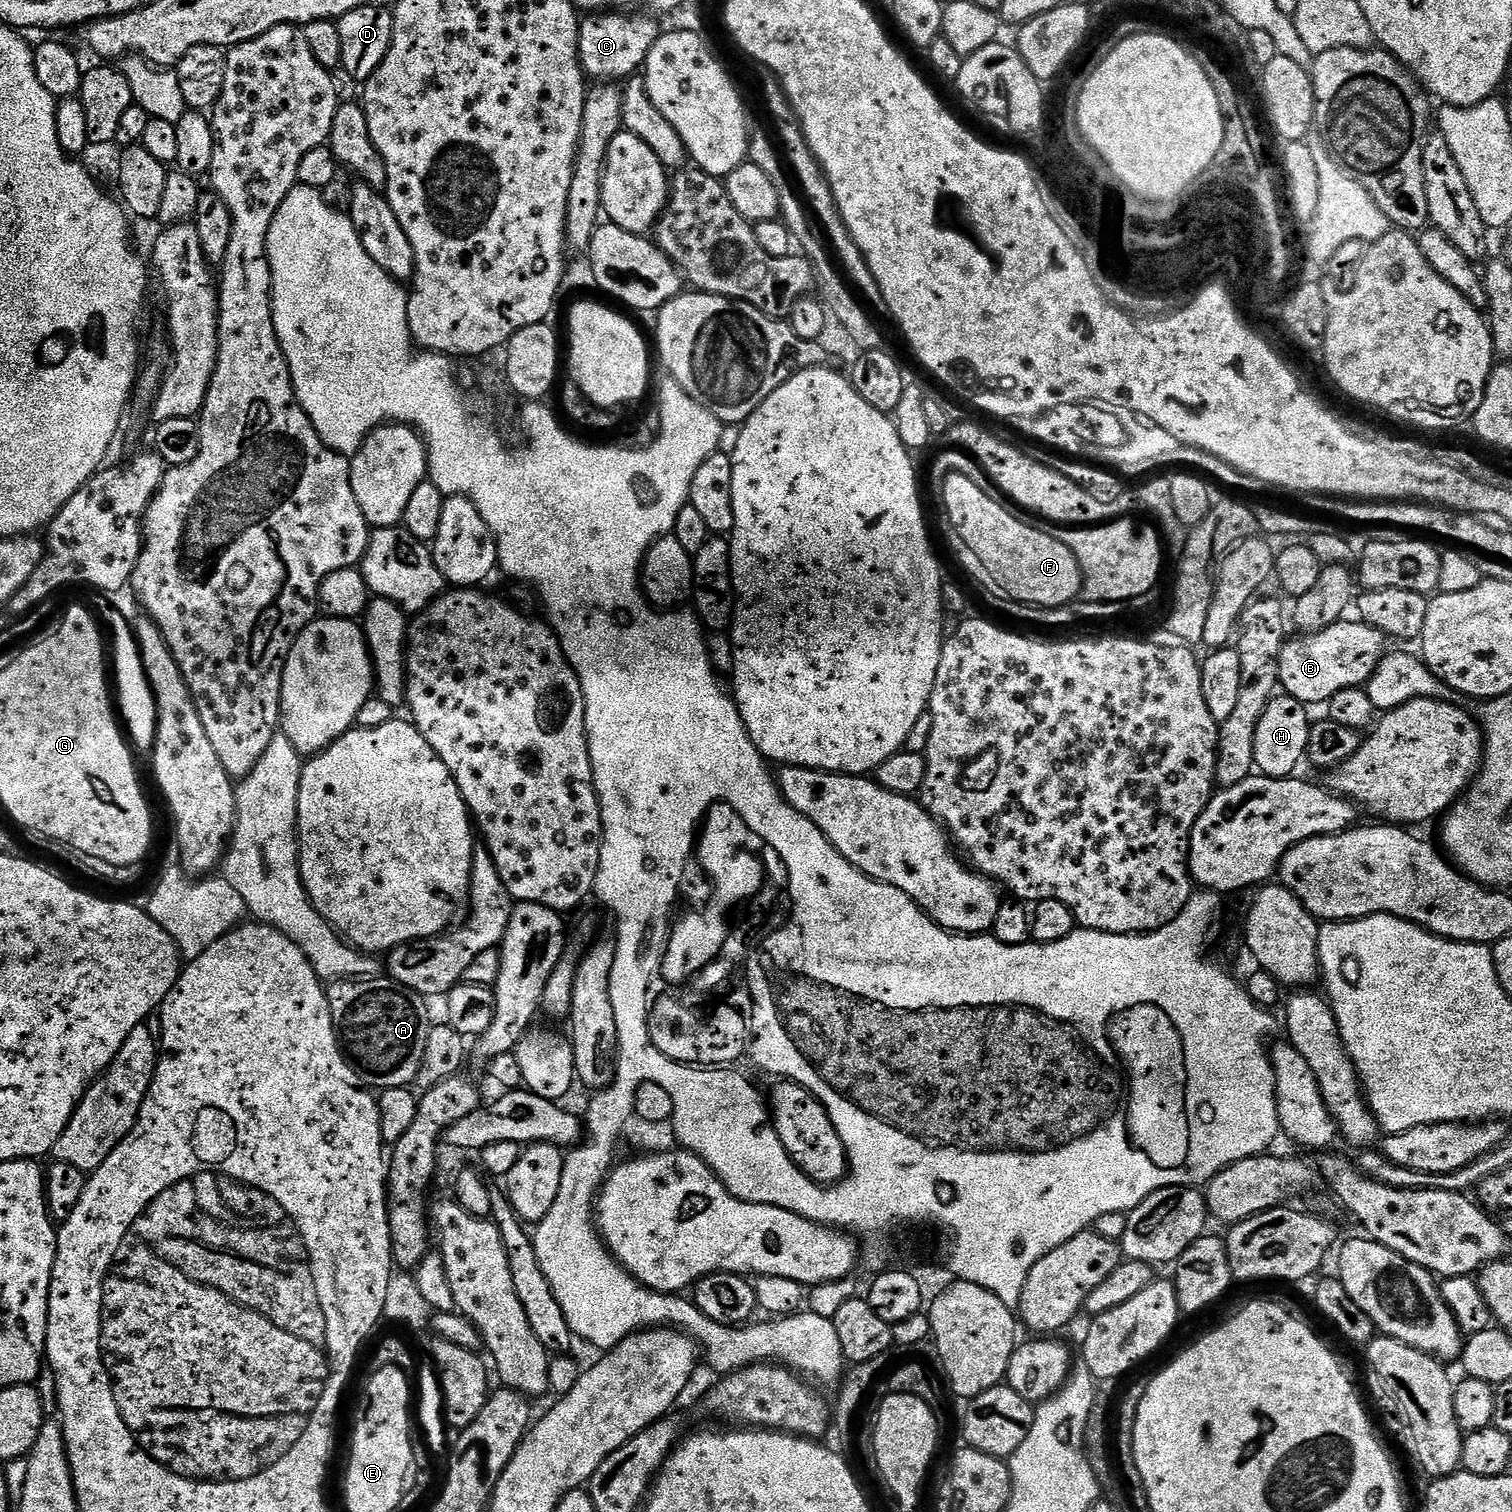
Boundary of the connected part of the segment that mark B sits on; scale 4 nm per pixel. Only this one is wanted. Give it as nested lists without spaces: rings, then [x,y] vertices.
[[[1341,619],[1340,623],[1332,624],[1321,632],[1297,635],[1295,637],[1297,640],[1289,639],[1285,643],[1284,649],[1280,651],[1279,687],[1287,695],[1295,698],[1299,704],[1305,706],[1327,705],[1328,701],[1334,698],[1334,694],[1351,688],[1364,688],[1377,675],[1376,667],[1384,660],[1386,637],[1377,628],[1371,628],[1369,624],[1348,619]]]

